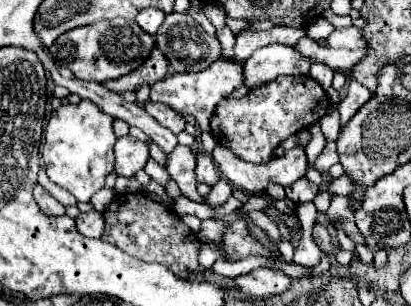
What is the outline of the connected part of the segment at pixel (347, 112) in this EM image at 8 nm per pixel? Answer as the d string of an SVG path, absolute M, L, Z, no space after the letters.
M351 78L351 82L349 82L349 92L347 92L347 96L341 100L341 104L337 106L339 112L341 112L341 124L347 124L349 118L351 118L369 98L371 98L371 92L369 92L363 84L359 84L355 78Z

